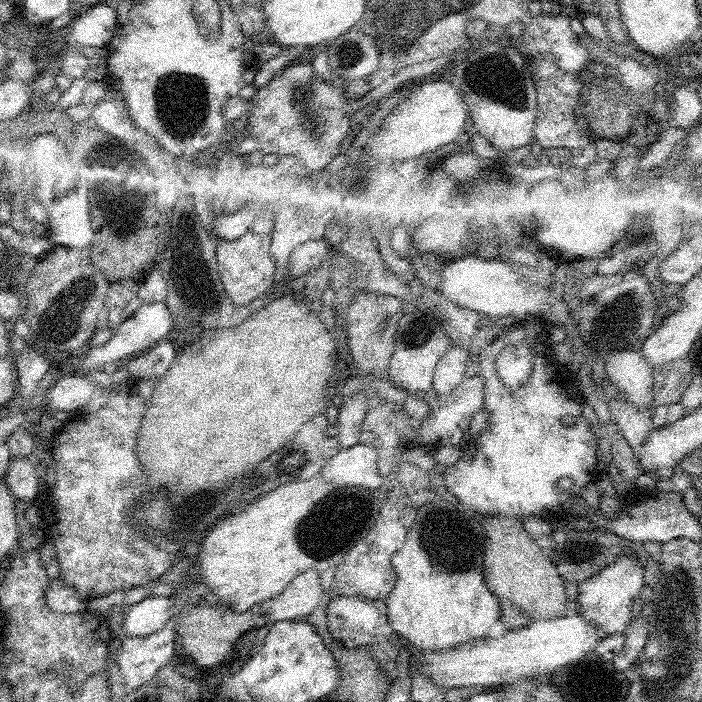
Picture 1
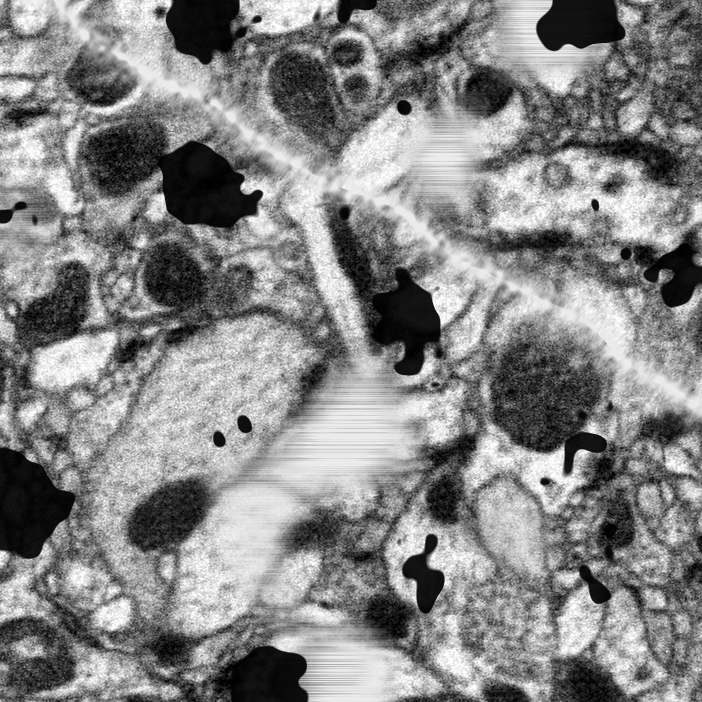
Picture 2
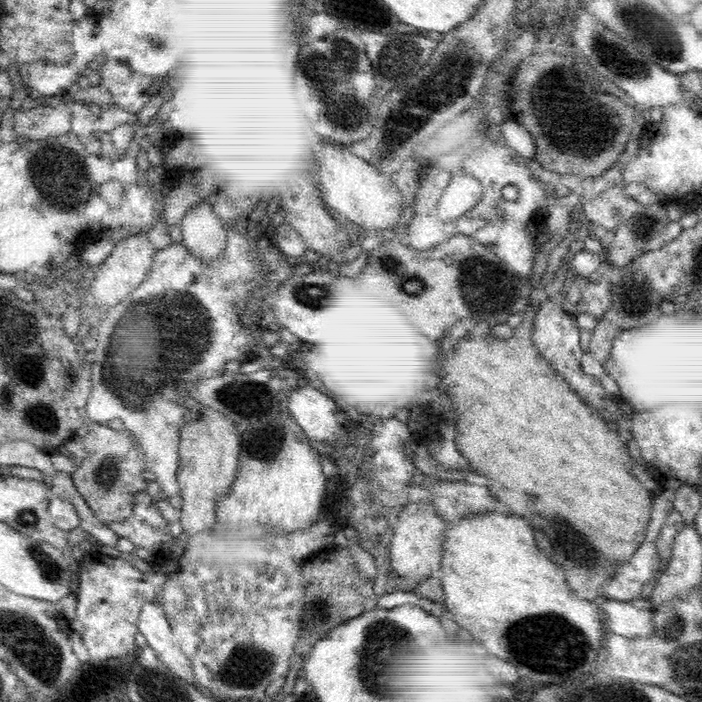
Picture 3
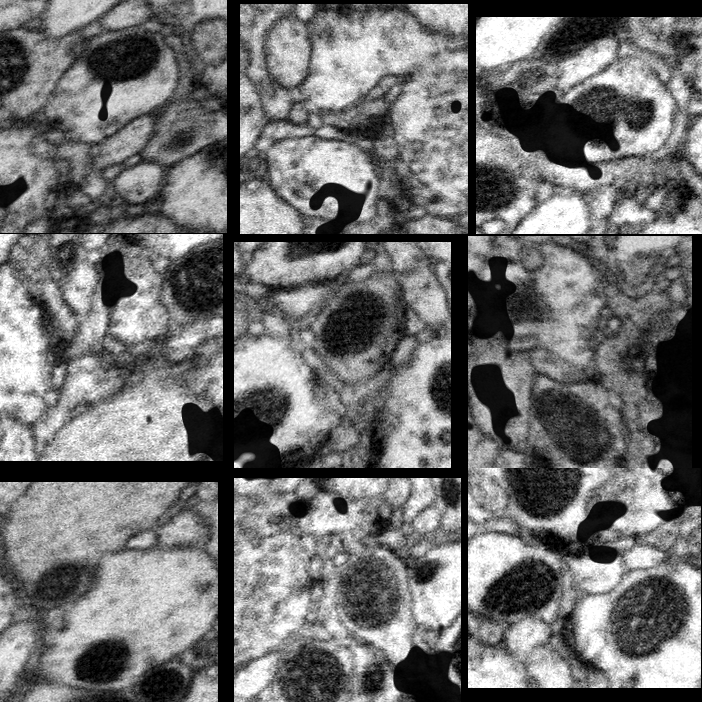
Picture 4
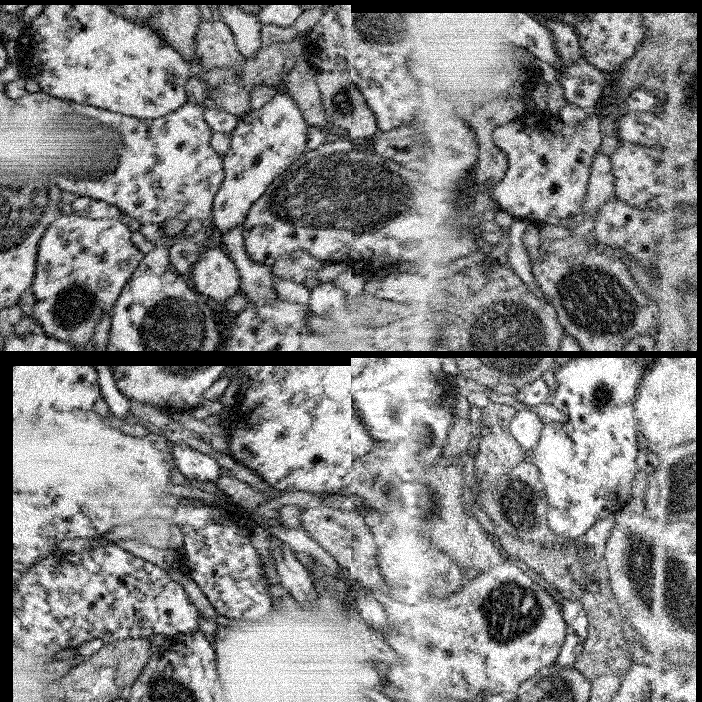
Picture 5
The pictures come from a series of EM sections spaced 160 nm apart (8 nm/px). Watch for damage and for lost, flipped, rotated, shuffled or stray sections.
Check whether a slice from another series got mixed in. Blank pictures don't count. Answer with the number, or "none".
5

